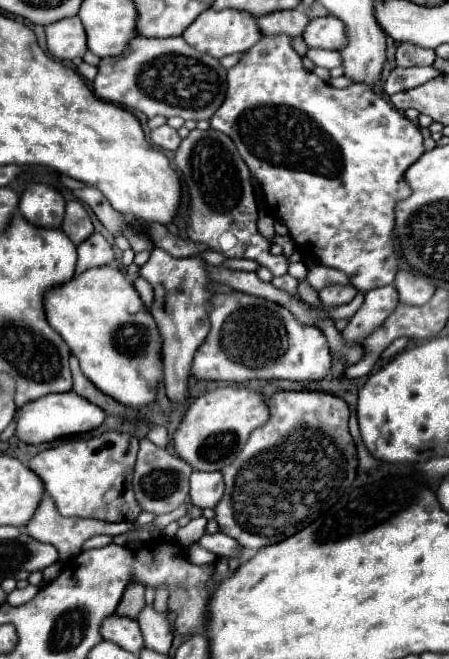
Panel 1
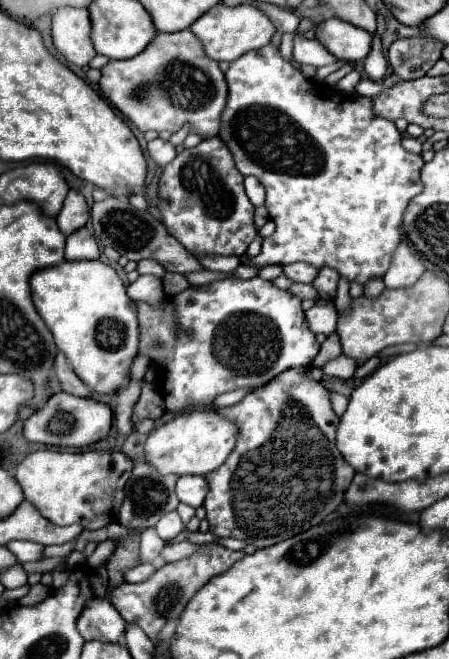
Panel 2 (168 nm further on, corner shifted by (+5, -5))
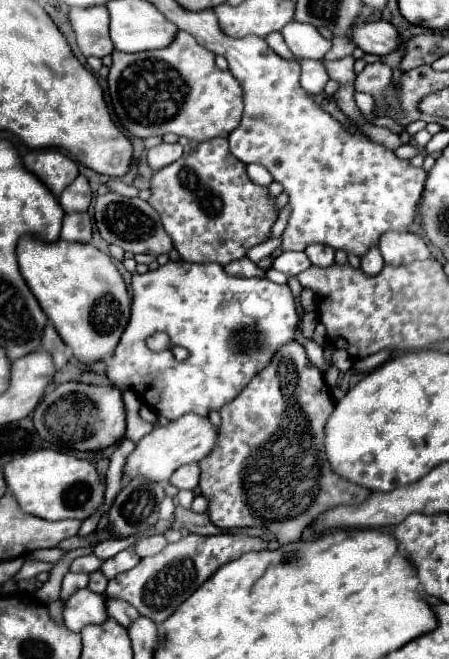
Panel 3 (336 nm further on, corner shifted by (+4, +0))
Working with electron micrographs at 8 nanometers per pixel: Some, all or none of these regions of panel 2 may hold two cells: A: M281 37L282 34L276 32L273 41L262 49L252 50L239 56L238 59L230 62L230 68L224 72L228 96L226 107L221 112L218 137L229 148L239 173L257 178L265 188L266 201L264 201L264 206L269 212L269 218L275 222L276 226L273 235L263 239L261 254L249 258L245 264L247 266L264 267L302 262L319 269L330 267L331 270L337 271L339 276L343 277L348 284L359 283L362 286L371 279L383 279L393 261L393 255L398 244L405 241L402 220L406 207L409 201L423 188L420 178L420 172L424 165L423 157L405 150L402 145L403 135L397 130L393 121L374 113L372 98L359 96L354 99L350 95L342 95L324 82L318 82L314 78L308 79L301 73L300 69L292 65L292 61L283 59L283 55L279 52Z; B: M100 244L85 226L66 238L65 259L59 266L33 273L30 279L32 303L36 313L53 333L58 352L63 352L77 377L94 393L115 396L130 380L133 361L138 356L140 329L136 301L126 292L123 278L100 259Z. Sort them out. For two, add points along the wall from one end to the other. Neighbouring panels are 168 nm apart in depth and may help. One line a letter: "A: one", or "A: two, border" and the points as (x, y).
A: one
B: two, border (98, 260), (82, 260), (66, 261)

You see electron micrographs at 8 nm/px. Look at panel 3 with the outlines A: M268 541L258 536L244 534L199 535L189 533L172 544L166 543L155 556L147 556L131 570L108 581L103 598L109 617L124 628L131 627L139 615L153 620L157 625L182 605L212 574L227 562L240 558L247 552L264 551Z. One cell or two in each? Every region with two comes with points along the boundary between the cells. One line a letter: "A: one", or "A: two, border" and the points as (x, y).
A: two, border (104, 594), (127, 601), (139, 614)

